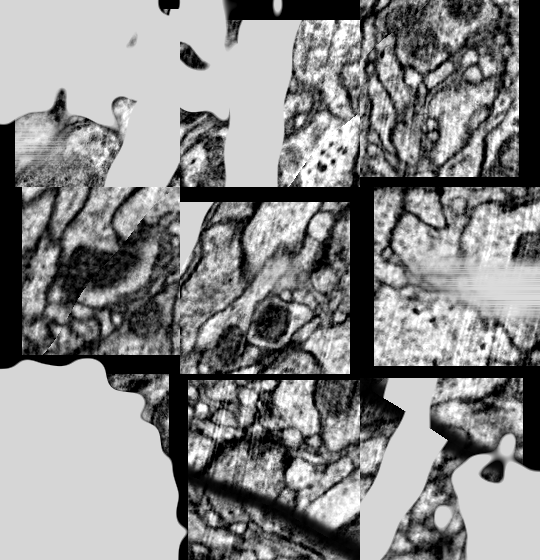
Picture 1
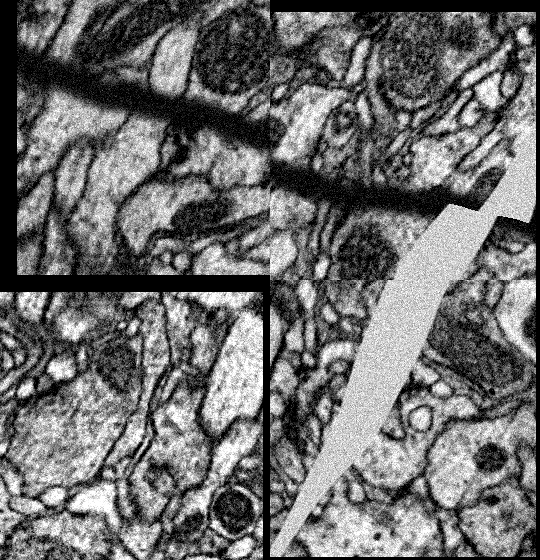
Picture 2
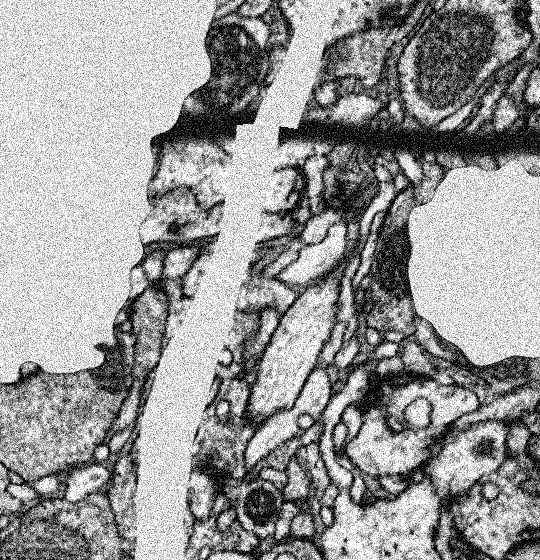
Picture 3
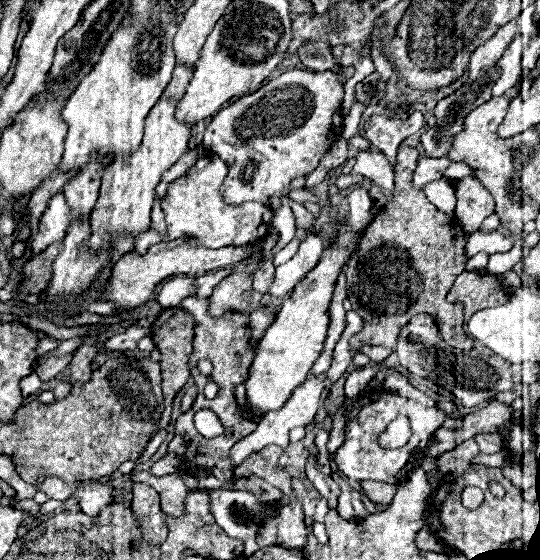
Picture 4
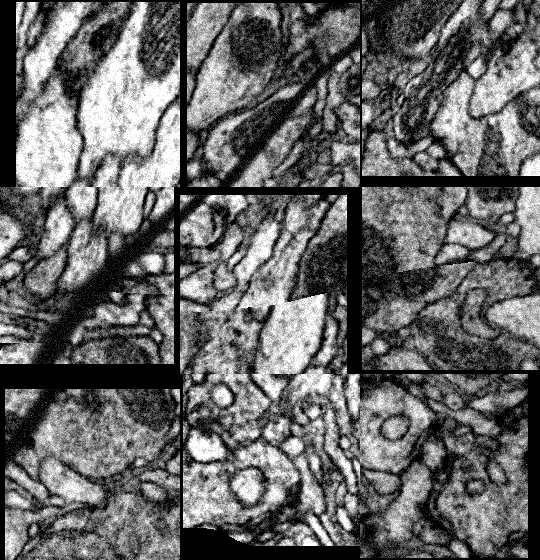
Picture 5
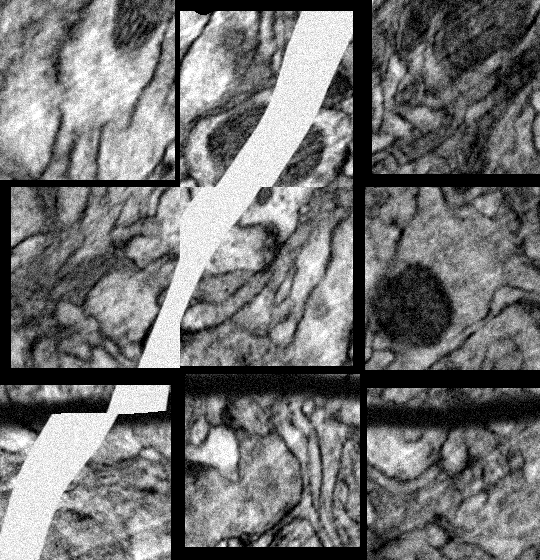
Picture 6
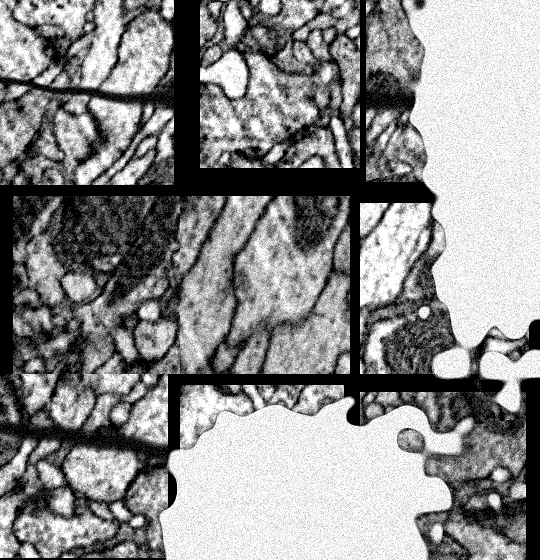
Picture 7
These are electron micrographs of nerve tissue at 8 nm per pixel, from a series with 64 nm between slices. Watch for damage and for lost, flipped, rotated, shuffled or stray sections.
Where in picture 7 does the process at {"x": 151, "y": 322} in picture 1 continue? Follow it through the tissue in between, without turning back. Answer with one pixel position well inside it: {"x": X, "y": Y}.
{"x": 500, "y": 431}

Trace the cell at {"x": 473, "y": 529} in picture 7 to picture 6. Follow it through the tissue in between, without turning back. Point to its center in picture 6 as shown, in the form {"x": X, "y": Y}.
{"x": 148, "y": 547}

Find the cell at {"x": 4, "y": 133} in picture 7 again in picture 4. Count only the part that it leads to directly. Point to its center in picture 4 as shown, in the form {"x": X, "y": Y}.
{"x": 172, "y": 333}

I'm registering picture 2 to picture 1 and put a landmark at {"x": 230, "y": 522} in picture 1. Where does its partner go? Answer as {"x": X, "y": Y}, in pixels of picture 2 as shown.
{"x": 340, "y": 313}

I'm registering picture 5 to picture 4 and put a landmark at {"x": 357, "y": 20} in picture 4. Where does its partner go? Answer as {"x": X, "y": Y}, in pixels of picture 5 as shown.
{"x": 352, "y": 32}

